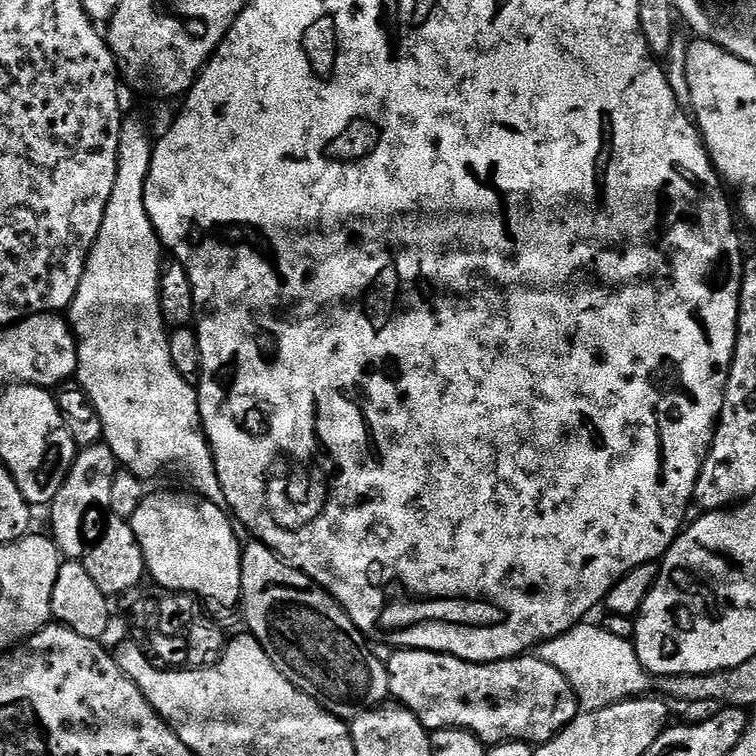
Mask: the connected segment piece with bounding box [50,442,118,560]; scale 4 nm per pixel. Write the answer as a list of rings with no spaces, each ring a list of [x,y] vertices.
[[[101,442],[91,444],[89,448],[80,448],[76,453],[76,461],[72,464],[70,474],[58,490],[50,505],[52,511],[52,529],[50,535],[60,548],[61,557],[69,560],[80,560],[86,551],[84,544],[84,515],[95,504],[106,506],[110,502],[110,489],[114,483],[114,474],[118,471],[116,455],[108,445]]]

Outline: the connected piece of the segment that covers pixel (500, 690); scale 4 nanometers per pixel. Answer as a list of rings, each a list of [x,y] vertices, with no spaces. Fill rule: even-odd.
[[[402,648],[391,654],[393,656],[386,660],[391,699],[410,709],[429,733],[439,728],[465,728],[488,746],[507,740],[526,740],[539,746],[558,735],[578,714],[576,695],[570,682],[536,654],[512,656],[508,660],[495,660],[492,664],[475,664],[449,652],[427,652],[421,648]]]

